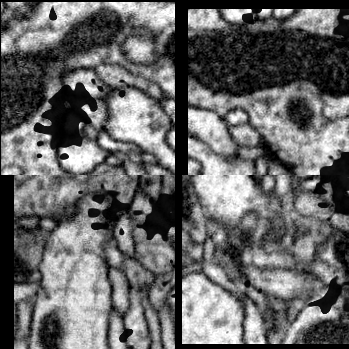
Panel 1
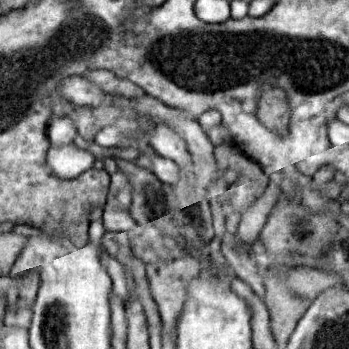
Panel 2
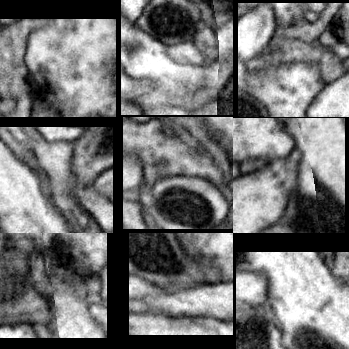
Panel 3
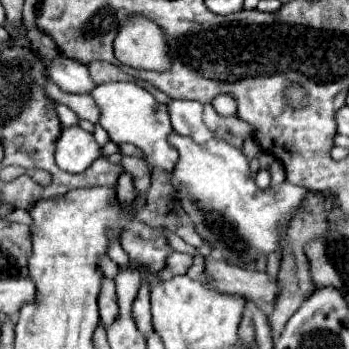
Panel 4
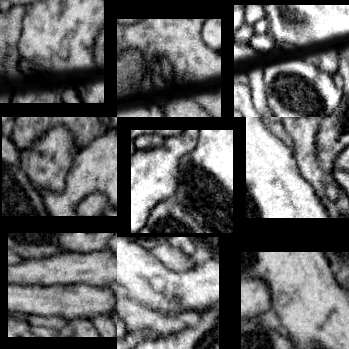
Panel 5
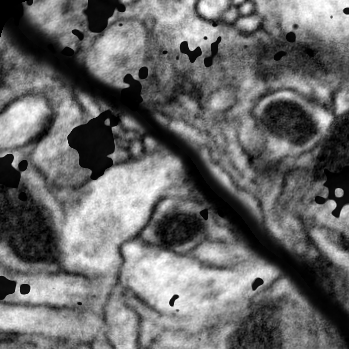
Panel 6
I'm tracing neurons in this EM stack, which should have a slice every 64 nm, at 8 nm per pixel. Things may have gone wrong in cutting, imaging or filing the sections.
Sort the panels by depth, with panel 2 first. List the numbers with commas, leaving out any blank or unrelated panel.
2, 1, 4, 6, 5, 3

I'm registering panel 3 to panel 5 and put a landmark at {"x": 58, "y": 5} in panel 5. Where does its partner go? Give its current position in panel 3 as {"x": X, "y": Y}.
{"x": 66, "y": 23}

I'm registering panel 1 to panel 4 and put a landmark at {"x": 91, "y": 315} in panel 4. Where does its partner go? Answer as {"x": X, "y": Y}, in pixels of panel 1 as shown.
{"x": 105, "y": 315}

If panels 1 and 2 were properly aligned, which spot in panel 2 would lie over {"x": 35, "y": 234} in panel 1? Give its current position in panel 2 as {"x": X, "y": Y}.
{"x": 7, "y": 241}

